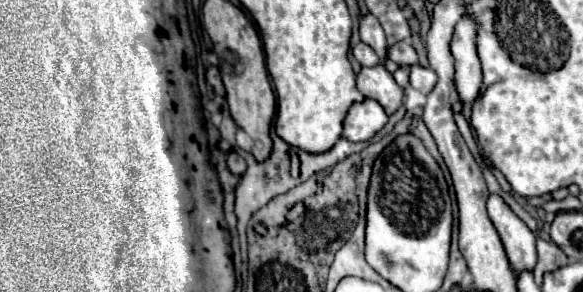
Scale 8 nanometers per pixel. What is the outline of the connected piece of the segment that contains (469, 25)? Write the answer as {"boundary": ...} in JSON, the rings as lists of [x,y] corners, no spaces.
{"boundary":[[[462,16],[462,20],[454,28],[454,36],[450,42],[450,52],[454,56],[454,82],[460,96],[460,102],[474,102],[482,88],[482,70],[476,54],[476,22],[470,16]]]}

